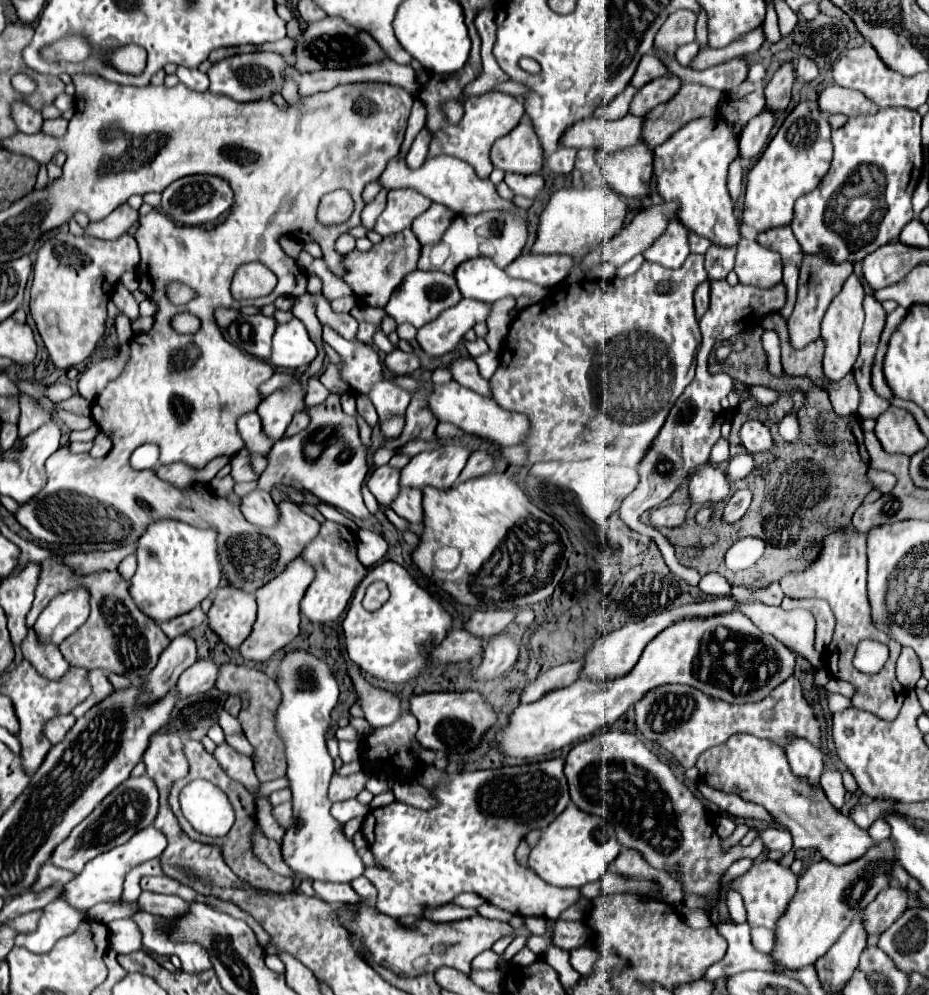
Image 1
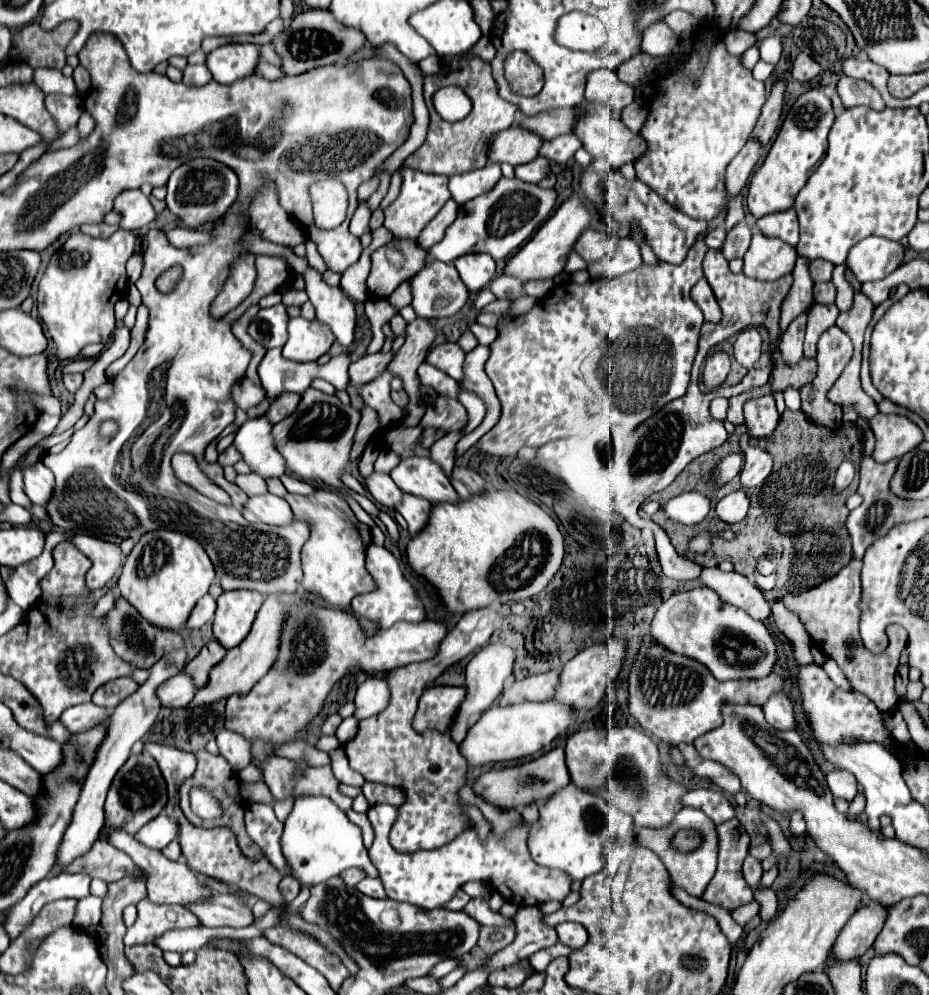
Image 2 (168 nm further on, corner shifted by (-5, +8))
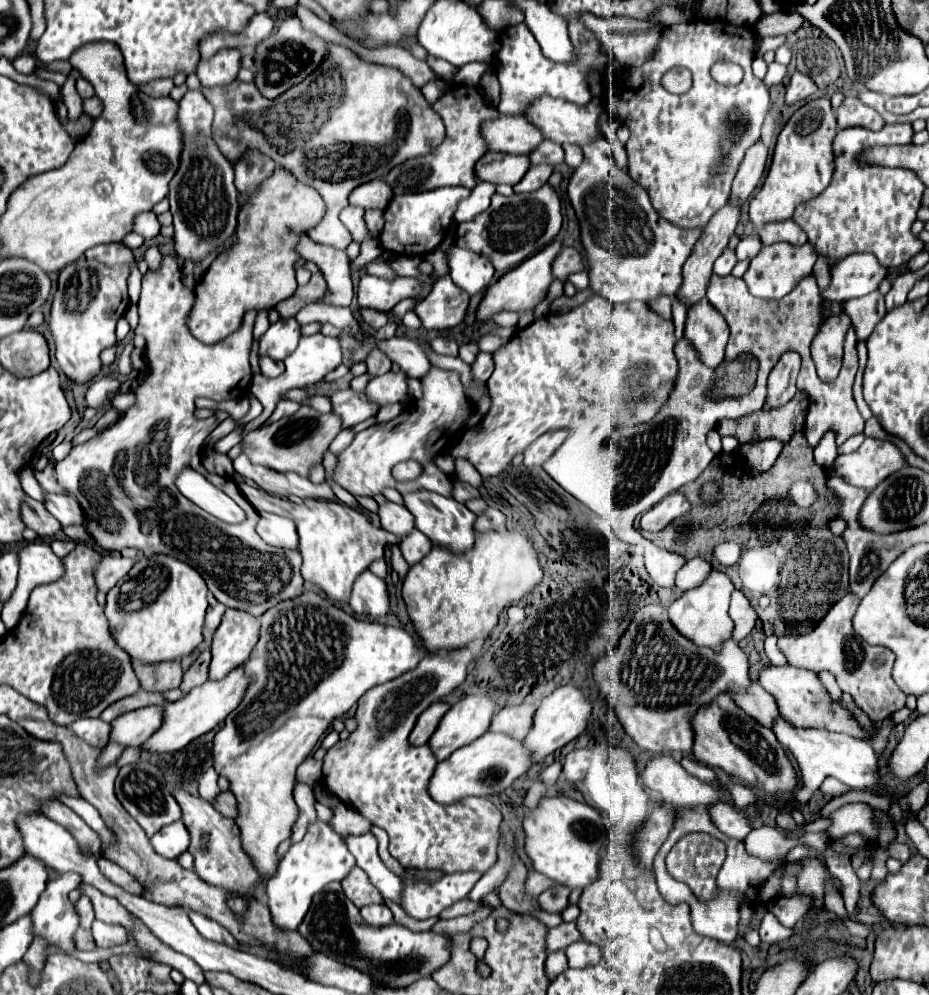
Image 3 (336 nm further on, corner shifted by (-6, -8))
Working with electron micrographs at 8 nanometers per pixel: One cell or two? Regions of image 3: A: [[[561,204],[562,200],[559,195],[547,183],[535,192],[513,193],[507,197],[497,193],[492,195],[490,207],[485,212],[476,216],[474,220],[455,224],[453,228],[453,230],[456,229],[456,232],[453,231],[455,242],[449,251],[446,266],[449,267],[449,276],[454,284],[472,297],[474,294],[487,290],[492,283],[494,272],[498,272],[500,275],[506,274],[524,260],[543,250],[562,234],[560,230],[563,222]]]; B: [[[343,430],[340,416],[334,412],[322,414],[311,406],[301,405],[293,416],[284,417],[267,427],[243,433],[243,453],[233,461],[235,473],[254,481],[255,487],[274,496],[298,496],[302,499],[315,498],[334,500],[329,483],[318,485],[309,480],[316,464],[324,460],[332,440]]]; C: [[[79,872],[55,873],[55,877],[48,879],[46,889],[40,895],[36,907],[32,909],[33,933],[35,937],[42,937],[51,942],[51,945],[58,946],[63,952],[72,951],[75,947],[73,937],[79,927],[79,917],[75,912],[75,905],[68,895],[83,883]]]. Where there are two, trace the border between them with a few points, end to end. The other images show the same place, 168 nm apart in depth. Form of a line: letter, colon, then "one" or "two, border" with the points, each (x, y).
A: two, border (454, 245), (485, 256), (495, 271)
B: two, border (243, 453), (254, 463), (277, 471), (294, 471), (308, 478)
C: one

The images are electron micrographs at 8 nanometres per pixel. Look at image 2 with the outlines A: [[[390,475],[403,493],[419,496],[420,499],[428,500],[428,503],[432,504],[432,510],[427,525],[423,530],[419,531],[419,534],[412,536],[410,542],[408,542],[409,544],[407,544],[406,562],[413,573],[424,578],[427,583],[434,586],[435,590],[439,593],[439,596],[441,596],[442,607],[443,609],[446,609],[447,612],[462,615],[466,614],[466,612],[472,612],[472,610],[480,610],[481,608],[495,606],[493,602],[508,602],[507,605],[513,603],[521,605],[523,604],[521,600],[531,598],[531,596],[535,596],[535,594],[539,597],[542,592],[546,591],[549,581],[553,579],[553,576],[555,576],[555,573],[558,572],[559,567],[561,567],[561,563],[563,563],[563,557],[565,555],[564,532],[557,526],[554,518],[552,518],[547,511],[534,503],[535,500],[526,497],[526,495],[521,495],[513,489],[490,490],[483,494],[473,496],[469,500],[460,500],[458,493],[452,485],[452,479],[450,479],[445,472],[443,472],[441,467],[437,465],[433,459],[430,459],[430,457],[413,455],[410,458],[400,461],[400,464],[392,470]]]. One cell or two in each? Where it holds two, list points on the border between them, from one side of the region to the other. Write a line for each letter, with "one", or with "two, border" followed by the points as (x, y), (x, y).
A: two, border (460, 500), (456, 503), (439, 502), (432, 505)

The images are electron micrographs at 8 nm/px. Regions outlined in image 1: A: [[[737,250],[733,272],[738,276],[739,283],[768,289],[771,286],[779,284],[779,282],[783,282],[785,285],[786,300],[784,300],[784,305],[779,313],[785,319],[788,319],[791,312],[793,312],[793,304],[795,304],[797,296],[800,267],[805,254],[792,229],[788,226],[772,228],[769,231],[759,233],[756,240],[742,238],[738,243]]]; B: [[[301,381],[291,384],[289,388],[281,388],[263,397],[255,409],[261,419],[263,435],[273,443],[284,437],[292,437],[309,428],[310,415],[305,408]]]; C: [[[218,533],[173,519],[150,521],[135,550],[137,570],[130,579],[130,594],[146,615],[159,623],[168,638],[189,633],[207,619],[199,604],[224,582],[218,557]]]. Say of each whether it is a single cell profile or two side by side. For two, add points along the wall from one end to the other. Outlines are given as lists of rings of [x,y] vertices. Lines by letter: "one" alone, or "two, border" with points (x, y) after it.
A: two, border (756, 239), (764, 247), (773, 249), (780, 256), (782, 265), (781, 281)
B: two, border (302, 411), (297, 410), (292, 415), (291, 421), (285, 429), (285, 436)
C: two, border (198, 607), (194, 607), (159, 623)

